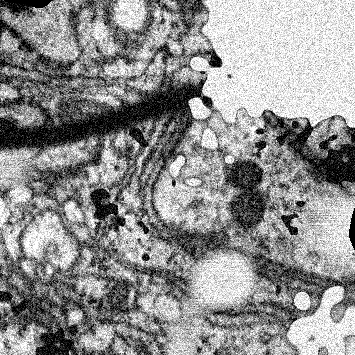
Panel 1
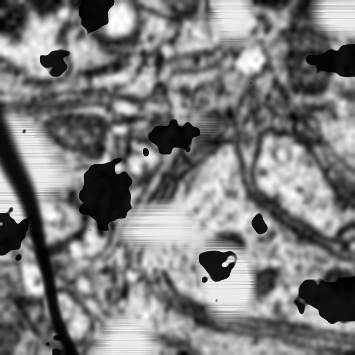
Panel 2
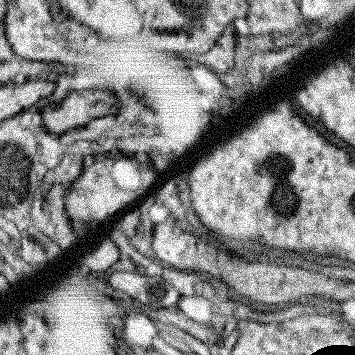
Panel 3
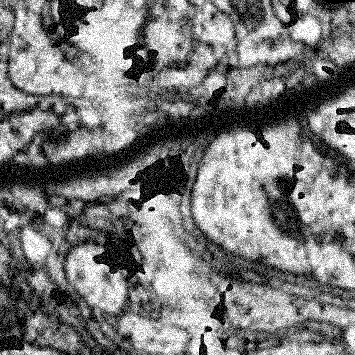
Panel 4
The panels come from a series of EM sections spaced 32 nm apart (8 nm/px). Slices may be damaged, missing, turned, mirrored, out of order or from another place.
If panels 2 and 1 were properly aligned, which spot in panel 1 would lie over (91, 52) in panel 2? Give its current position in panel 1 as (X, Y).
(103, 40)

